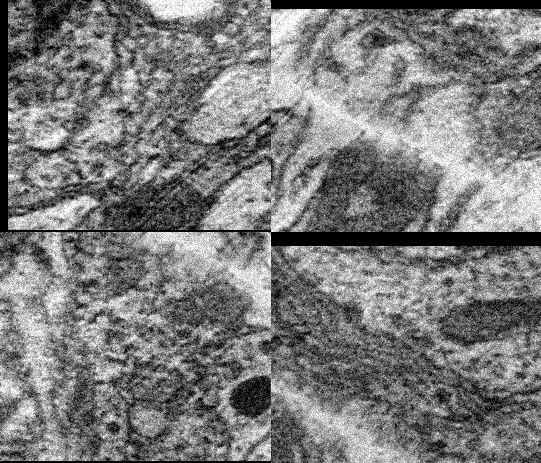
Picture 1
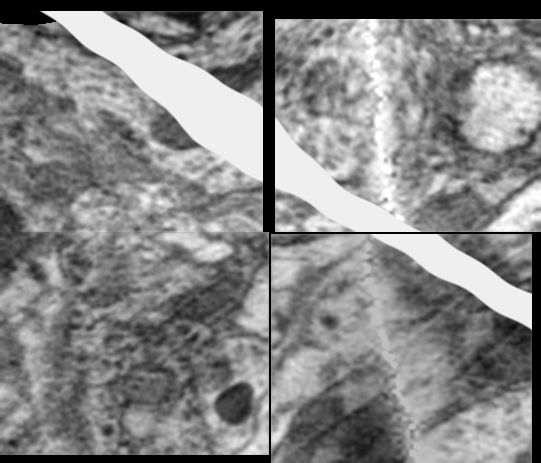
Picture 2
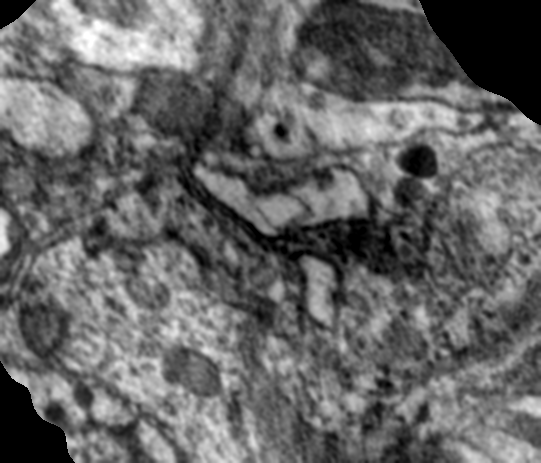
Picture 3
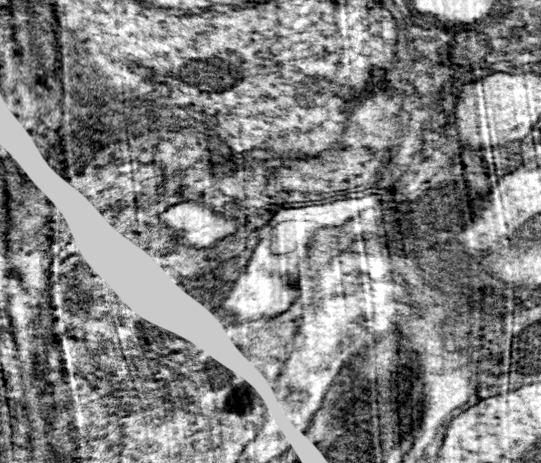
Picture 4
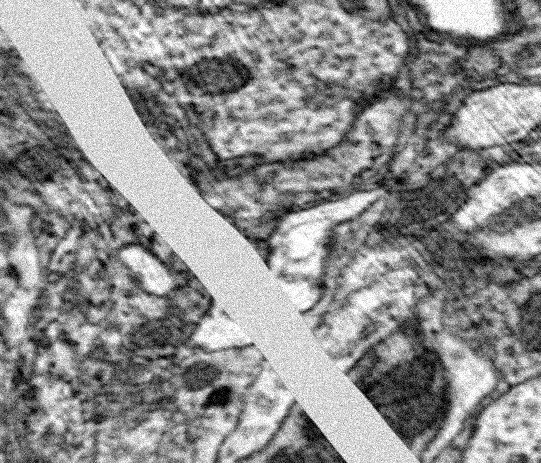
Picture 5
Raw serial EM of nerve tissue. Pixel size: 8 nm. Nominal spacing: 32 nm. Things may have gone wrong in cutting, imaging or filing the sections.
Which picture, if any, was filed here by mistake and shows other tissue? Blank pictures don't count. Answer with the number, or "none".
none

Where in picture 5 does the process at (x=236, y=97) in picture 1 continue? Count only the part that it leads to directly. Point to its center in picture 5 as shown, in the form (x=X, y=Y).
(x=494, y=118)

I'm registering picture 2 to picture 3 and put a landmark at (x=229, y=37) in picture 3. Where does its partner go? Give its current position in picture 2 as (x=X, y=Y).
(x=431, y=298)

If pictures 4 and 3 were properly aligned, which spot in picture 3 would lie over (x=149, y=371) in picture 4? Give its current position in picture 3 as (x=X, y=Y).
(x=440, y=256)

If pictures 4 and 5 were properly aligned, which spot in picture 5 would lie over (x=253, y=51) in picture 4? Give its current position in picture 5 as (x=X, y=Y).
(x=268, y=52)

